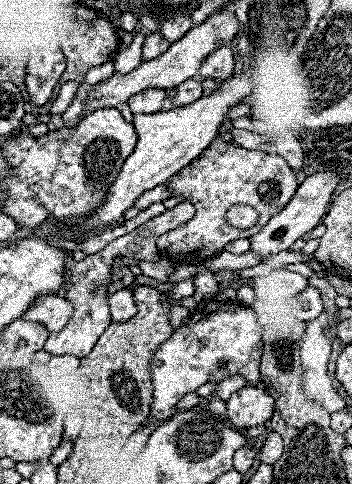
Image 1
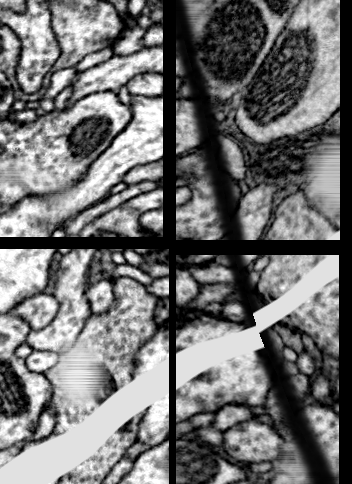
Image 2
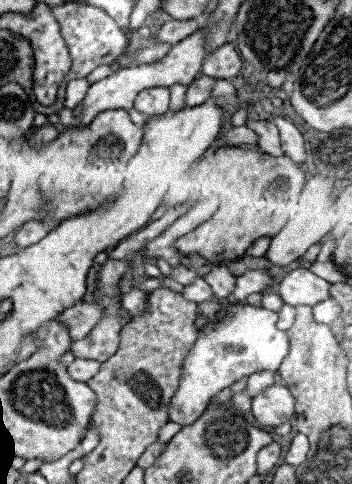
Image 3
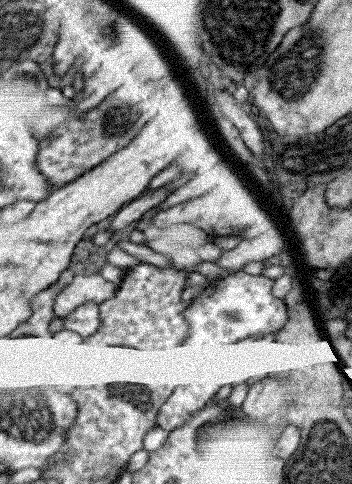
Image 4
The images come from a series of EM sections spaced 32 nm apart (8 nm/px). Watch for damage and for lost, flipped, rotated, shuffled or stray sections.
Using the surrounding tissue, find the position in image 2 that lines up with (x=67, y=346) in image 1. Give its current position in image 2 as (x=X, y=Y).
(x=48, y=342)

